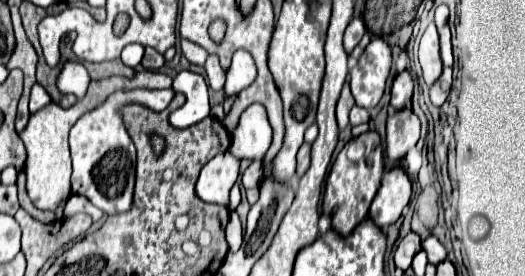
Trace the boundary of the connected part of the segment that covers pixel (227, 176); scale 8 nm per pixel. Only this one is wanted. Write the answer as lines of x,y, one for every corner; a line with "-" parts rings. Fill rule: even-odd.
230,152
214,156
200,172
196,194
204,202
228,206
228,194
240,174
240,160

